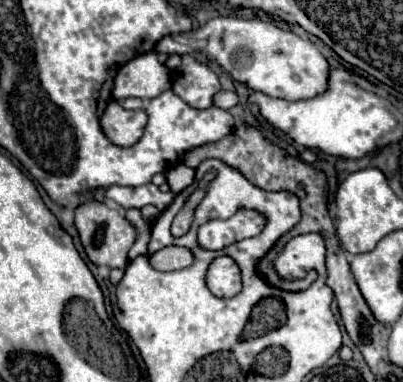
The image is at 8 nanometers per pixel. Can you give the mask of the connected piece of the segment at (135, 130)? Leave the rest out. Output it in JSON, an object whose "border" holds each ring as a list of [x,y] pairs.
{"border":[[[111,100],[101,116],[101,128],[117,146],[131,146],[143,136],[147,114],[143,110],[125,110],[117,100]]]}

